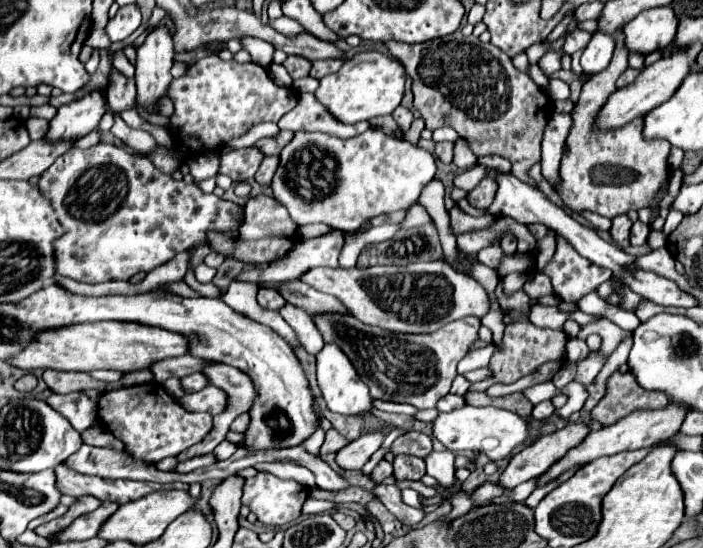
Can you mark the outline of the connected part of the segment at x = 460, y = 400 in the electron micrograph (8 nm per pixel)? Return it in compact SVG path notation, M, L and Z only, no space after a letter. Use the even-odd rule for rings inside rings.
M449 393L445 397L439 400L436 407L441 412L450 412L464 405L465 405L465 400L463 397Z

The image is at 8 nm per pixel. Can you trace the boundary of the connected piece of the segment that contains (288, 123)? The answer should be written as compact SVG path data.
M301 93L297 105L287 115L283 115L277 125L279 129L289 129L289 131L323 131L341 139L355 137L369 129L367 121L347 125L343 121L333 119L329 109L321 105L313 93Z

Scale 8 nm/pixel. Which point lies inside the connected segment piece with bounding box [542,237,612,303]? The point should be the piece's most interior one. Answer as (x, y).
(573, 276)

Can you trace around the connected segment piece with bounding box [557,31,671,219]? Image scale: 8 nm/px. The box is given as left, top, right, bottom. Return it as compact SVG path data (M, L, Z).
M619 31L613 37L617 41L617 47L609 67L593 75L583 85L581 97L573 109L573 127L567 137L569 155L561 161L561 185L557 187L563 203L575 213L587 209L609 219L623 215L629 209L639 211L641 207L649 207L653 203L653 199L665 189L669 181L667 157L671 151L671 145L667 145L667 141L643 141L643 119L635 119L623 129L609 133L593 133L591 125L597 109L603 107L607 97L617 89L615 81L627 69L629 53L623 47L623 33Z

